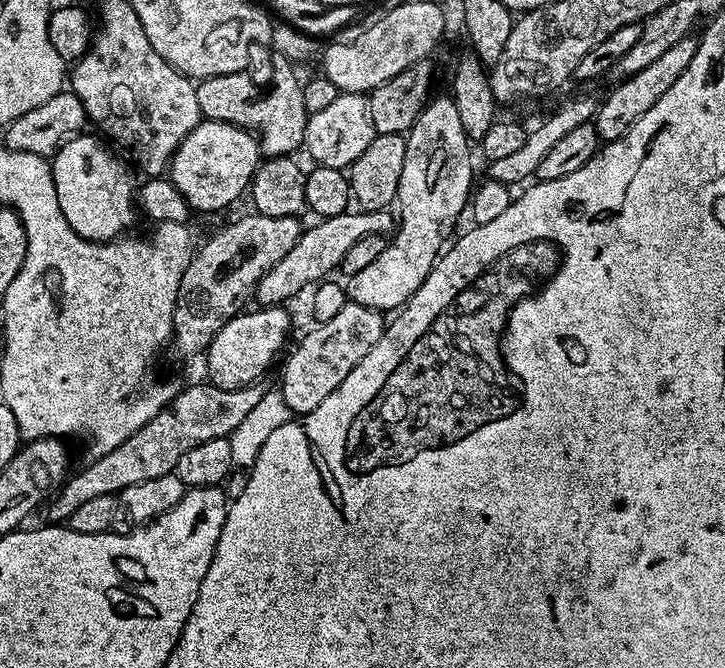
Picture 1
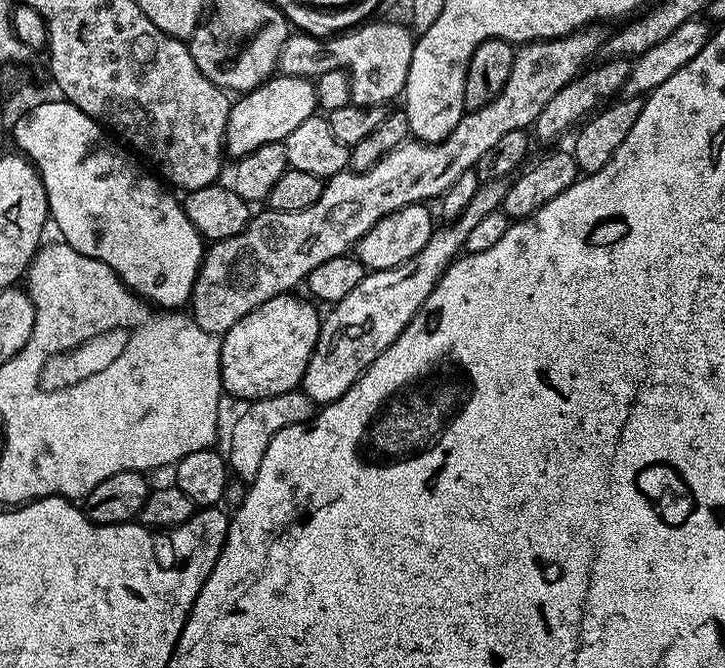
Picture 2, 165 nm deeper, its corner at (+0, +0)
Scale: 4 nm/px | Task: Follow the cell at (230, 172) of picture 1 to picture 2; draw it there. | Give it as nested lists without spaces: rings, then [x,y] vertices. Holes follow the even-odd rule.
[[[273,75],[265,84],[259,84],[254,90],[243,93],[231,101],[228,110],[228,121],[224,130],[224,148],[239,158],[266,146],[282,142],[306,118],[317,115],[316,86],[311,79],[302,76]]]

